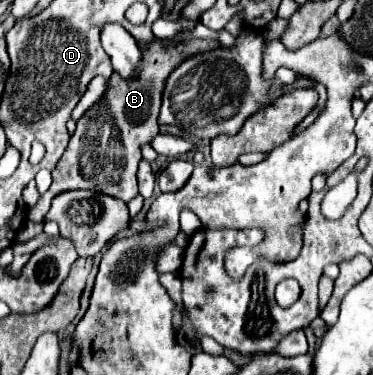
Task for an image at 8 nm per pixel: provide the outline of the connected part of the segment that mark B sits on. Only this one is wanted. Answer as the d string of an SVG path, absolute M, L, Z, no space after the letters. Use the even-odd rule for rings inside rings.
M156 39L150 45L146 43L142 51L140 71L124 79L120 73L112 73L108 81L106 93L88 109L76 123L76 131L70 137L68 149L64 151L62 159L58 161L56 169L52 171L52 185L40 197L38 205L28 211L28 219L42 223L42 217L50 209L50 201L64 191L70 189L90 189L98 193L106 193L128 203L138 195L136 171L142 159L142 145L152 143L152 139L160 133L158 115L162 105L162 93L166 87L168 75L176 69L176 65L184 63L188 57L198 53L214 51L222 47L218 39L180 39L170 43L168 39Z

